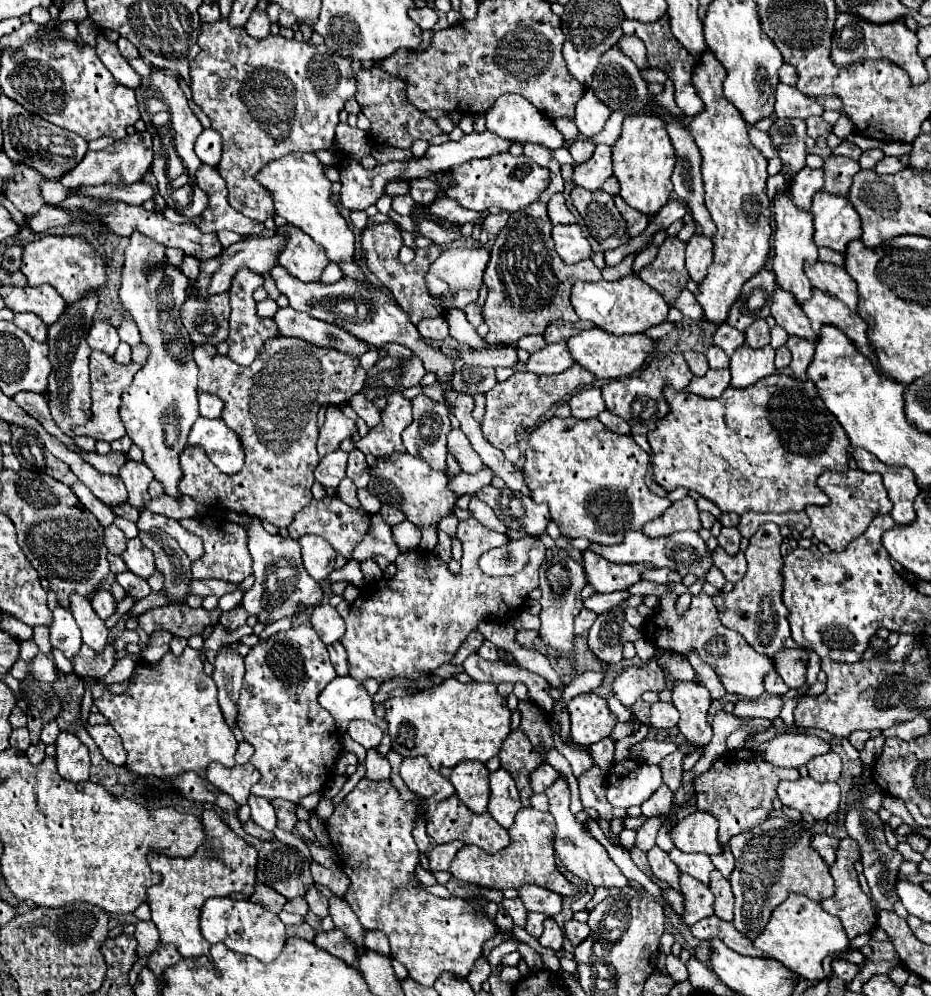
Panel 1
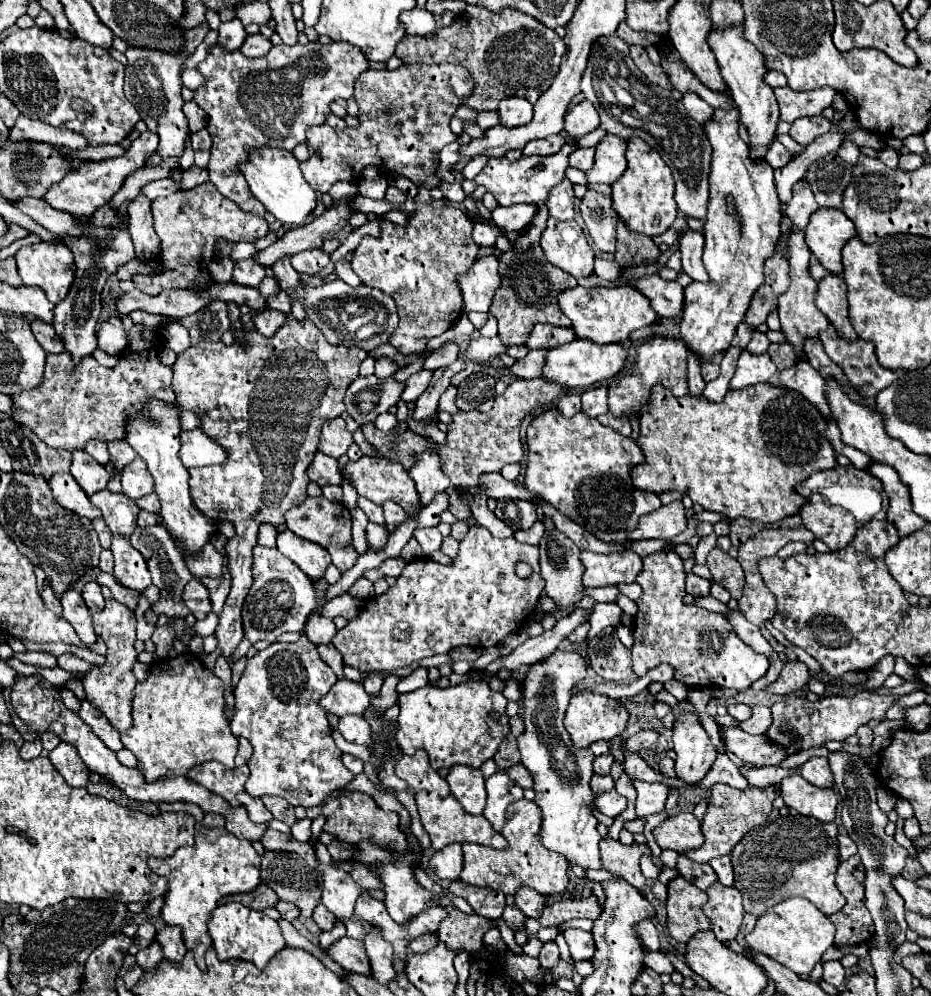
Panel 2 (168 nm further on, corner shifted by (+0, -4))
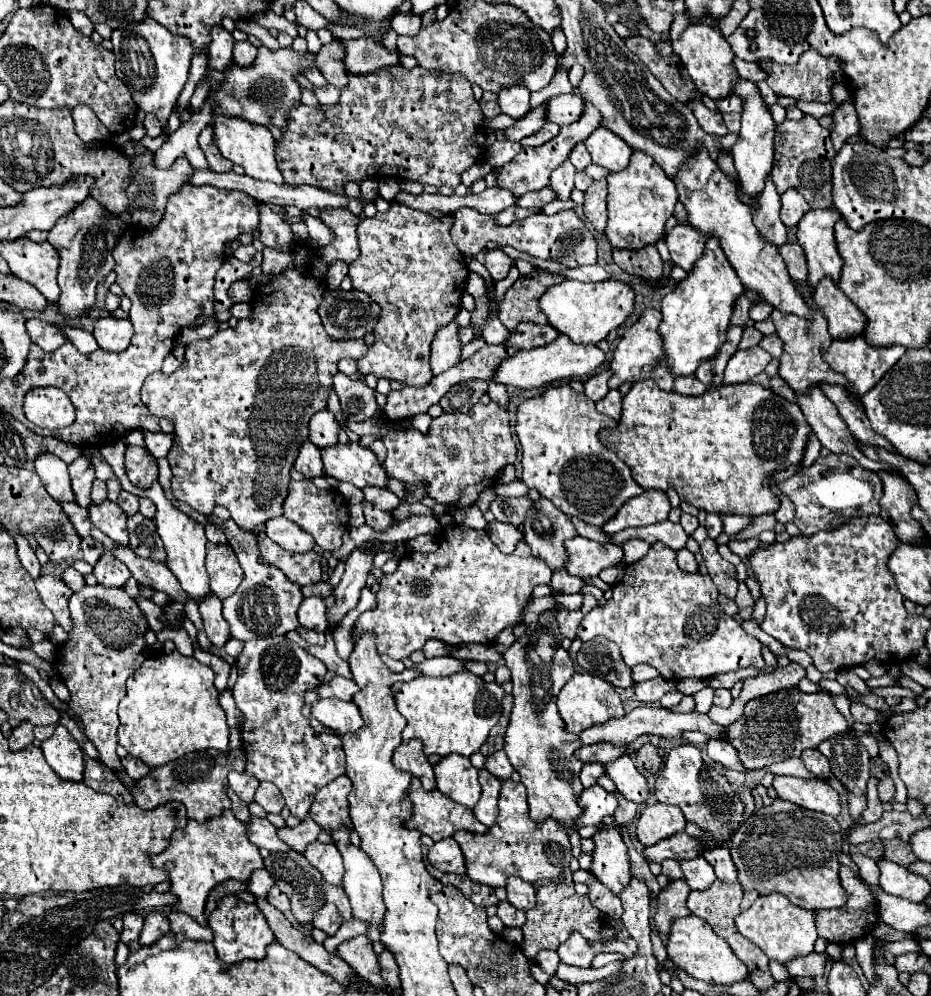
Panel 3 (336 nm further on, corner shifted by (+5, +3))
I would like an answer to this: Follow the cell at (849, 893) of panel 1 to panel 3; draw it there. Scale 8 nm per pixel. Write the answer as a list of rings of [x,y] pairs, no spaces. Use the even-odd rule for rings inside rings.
[[[840,867],[840,881],[842,887],[848,893],[848,903],[840,909],[822,909],[822,911],[814,911],[816,913],[816,929],[818,935],[830,943],[850,943],[850,941],[858,941],[862,937],[866,937],[878,923],[878,905],[874,895],[868,891],[868,887],[862,883],[862,879],[850,869],[850,867]]]

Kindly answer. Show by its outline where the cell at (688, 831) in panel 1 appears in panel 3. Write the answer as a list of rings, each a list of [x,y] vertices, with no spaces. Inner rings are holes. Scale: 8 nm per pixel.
[[[652,803],[646,805],[636,823],[636,837],[642,845],[652,845],[660,839],[666,839],[674,833],[684,831],[686,821],[676,805],[666,803]]]

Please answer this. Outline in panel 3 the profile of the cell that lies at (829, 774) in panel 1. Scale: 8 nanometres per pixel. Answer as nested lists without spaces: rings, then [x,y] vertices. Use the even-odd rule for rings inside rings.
[[[808,749],[800,755],[800,759],[804,761],[806,769],[812,771],[816,777],[824,777],[828,779],[830,777],[830,763],[828,759],[818,751],[818,749]]]

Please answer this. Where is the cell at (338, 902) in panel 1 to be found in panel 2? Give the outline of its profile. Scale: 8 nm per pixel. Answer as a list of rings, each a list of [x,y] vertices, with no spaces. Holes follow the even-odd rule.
[[[317,844],[315,848],[317,854],[317,870],[323,872],[323,896],[321,902],[327,906],[329,912],[333,912],[335,918],[343,920],[343,918],[351,918],[353,916],[353,906],[357,896],[363,892],[347,872],[335,868],[331,864],[331,856],[327,852],[325,844]]]

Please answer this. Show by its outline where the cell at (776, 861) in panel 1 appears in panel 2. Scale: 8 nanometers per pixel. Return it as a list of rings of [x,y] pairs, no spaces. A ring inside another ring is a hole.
[[[801,814],[767,820],[753,828],[731,850],[735,868],[735,888],[743,896],[747,914],[761,918],[771,906],[791,896],[811,900],[825,916],[839,912],[845,906],[843,894],[835,886],[837,870],[837,826],[835,822],[819,822]]]

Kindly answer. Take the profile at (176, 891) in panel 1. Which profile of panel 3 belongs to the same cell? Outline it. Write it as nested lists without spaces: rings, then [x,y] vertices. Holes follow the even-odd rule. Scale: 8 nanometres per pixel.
[[[226,809],[220,817],[204,823],[188,821],[184,829],[176,829],[172,833],[170,847],[158,855],[152,855],[152,865],[158,869],[168,867],[170,891],[178,897],[178,903],[172,909],[188,911],[200,925],[208,925],[204,919],[204,903],[210,889],[228,879],[246,883],[252,871],[264,867],[264,859],[258,847],[248,841],[246,825],[240,823],[230,809]]]

